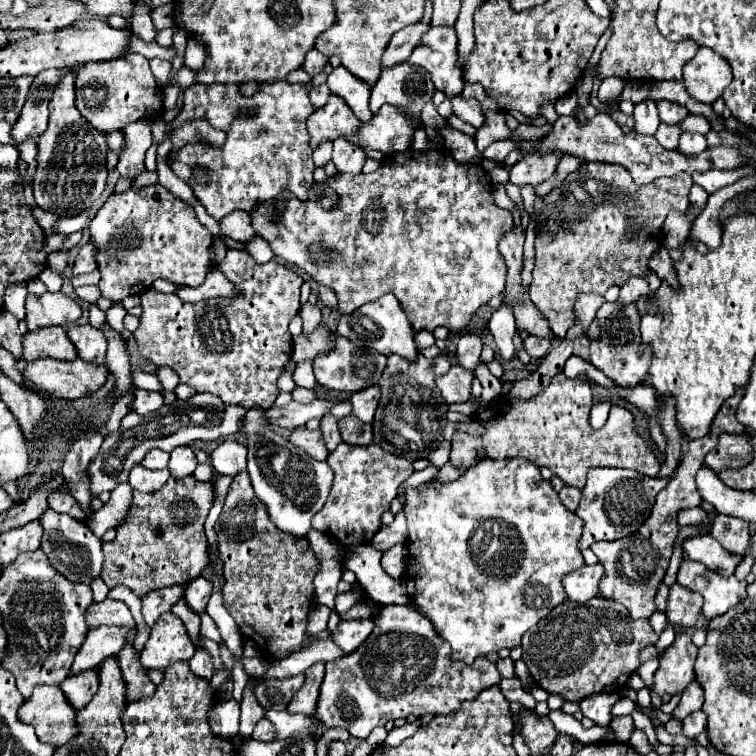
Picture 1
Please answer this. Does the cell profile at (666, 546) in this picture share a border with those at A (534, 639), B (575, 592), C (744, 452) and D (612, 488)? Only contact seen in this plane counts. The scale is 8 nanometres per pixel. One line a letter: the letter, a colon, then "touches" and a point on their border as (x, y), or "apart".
A: touches (624, 606)
B: touches (601, 576)
C: touches (717, 440)
D: touches (639, 528)

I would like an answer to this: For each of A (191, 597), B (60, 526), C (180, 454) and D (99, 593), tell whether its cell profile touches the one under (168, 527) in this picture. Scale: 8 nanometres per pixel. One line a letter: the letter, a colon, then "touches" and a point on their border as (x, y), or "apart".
A: touches (192, 579)
B: touches (103, 559)
C: touches (181, 476)
D: touches (104, 582)

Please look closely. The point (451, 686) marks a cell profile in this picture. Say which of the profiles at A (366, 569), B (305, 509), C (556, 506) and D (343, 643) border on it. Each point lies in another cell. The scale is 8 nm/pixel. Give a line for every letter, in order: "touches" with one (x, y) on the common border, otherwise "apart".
A: touches (394, 604)
B: apart
C: touches (450, 651)
D: touches (363, 642)

